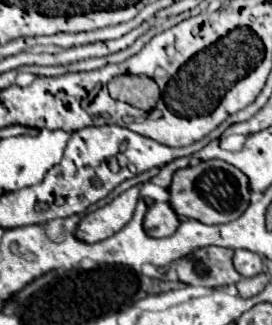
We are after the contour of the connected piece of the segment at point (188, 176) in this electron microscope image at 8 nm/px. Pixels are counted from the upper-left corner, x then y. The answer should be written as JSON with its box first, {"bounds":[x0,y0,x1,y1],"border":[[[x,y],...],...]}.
{"bounds":[170,160,250,224],"border":[[[206,160],[178,170],[170,184],[170,204],[178,216],[194,218],[202,224],[228,224],[250,204],[248,176],[224,160]]]}

